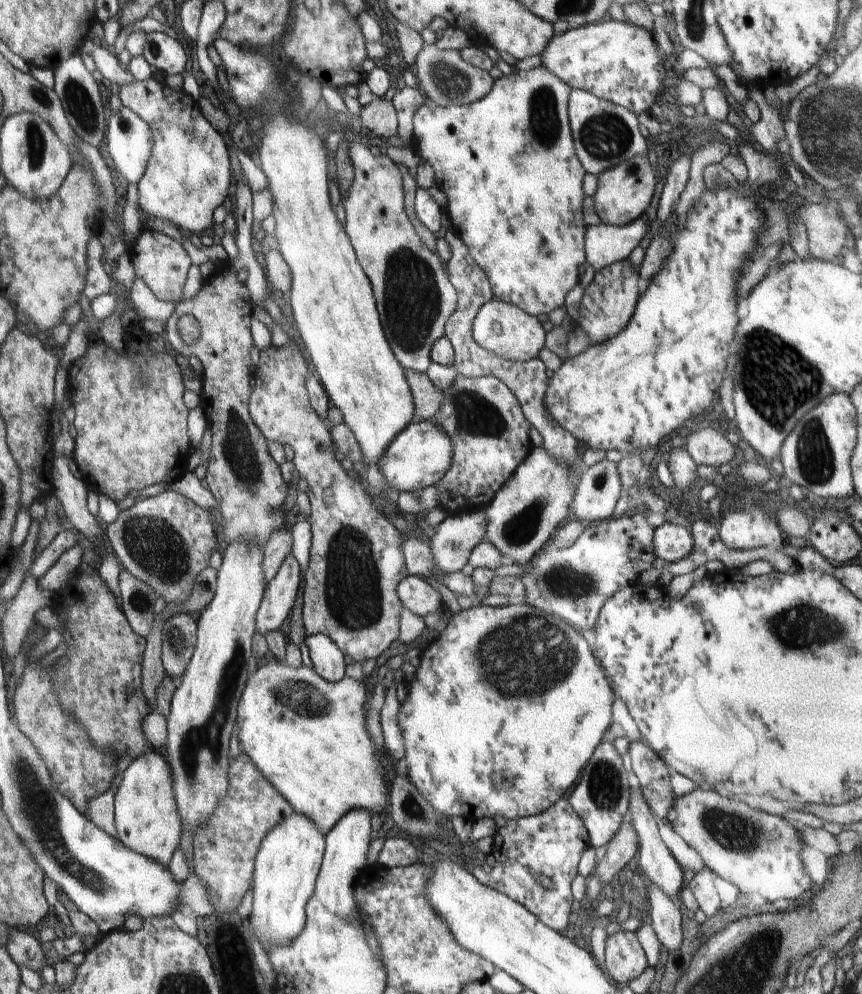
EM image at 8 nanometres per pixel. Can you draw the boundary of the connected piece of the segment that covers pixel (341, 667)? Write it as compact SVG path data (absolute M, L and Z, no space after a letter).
M322 633L307 636L306 644L313 669L318 676L331 683L336 683L346 677L344 655L342 651L332 642L329 636Z

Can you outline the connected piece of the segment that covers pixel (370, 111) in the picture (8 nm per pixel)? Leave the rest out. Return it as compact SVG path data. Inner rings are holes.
M374 96L360 111L360 120L366 130L373 132L379 139L396 136L399 122L394 105L384 97Z

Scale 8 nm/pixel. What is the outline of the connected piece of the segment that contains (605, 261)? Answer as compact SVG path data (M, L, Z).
M644 214L634 222L624 226L605 225L587 226L585 232L586 262L598 272L601 268L628 259L640 240L646 236L650 221Z

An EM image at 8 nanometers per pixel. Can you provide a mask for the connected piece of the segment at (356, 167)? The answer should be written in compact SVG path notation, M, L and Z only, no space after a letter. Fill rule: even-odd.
M356 139L349 142L354 178L347 197L341 201L346 211L345 233L348 235L358 262L370 281L386 340L396 360L406 369L426 373L432 364L430 353L435 340L445 336L445 324L457 307L457 290L449 281L445 262L432 252L416 234L405 211L402 173L389 155L374 156L370 148Z

